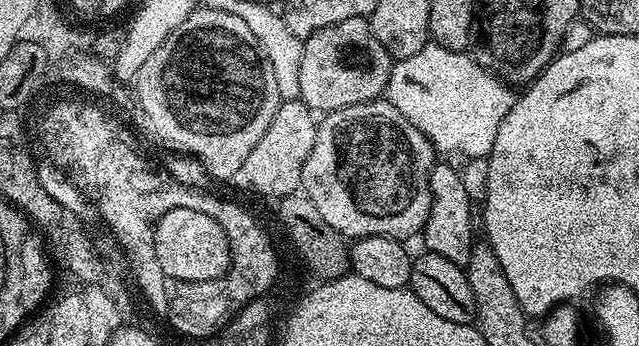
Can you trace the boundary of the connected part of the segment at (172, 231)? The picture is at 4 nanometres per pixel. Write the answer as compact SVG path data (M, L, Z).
M170 208L166 216L157 220L154 248L166 278L176 278L178 281L222 277L227 273L233 257L226 232L218 220L210 220L206 212L194 212L194 208Z

